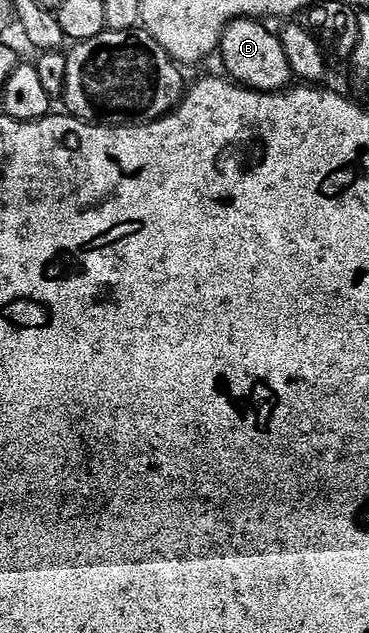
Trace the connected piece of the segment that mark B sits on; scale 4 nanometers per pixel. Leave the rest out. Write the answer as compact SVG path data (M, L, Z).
M239 17L231 20L222 30L222 39L218 43L217 54L222 55L226 66L225 74L235 83L251 87L254 91L282 89L291 82L292 72L288 57L284 57L284 45L277 34L265 27L265 22L254 17Z

